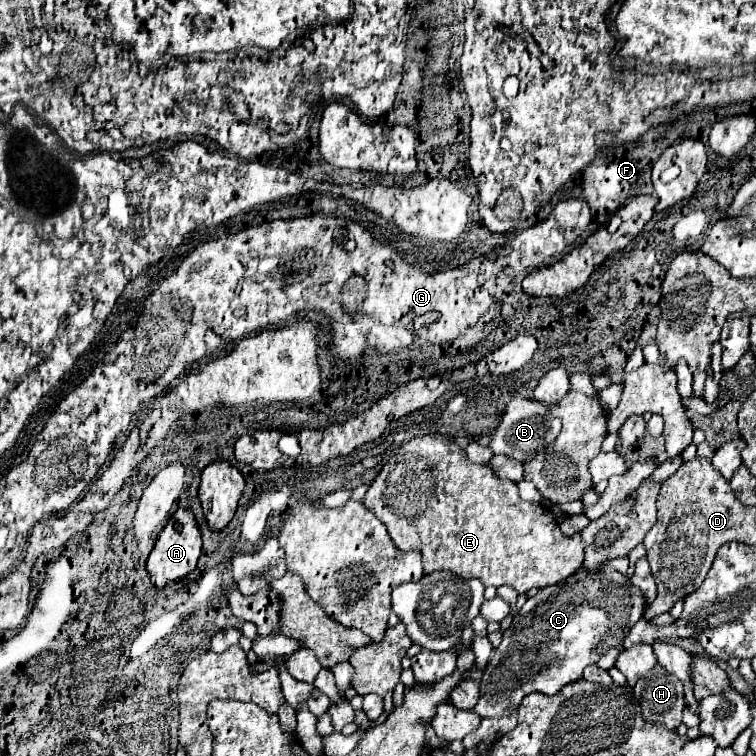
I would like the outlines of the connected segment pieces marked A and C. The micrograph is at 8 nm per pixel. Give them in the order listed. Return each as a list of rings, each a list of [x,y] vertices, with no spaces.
[[[179,508],[171,520],[167,522],[167,526],[163,528],[163,532],[159,534],[149,560],[147,560],[147,572],[151,576],[151,580],[155,582],[155,586],[165,586],[169,580],[181,580],[185,578],[189,572],[195,570],[197,560],[201,554],[201,532],[195,520],[195,514],[189,510]]]
[[[607,566],[599,570],[579,568],[563,582],[539,590],[533,598],[525,602],[525,606],[513,618],[511,628],[503,634],[503,642],[499,644],[499,648],[493,650],[493,656],[481,676],[481,698],[471,712],[481,718],[509,716],[513,714],[513,710],[519,708],[519,702],[527,694],[541,692],[553,696],[563,686],[581,680],[585,666],[595,664],[609,648],[623,644],[623,634],[627,634],[627,630],[643,616],[645,608],[647,600],[643,592],[629,582],[629,576],[607,570]]]

